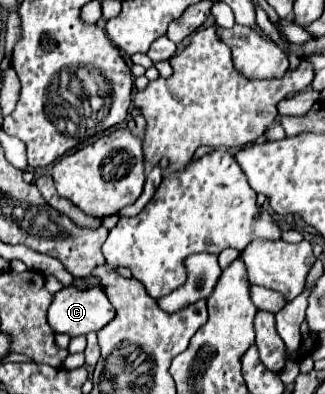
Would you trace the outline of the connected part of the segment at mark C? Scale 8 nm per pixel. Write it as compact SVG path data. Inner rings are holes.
M63 287L55 293L49 307L49 325L55 333L69 337L87 335L103 329L115 317L115 307L109 303L101 287L81 291L77 287Z

